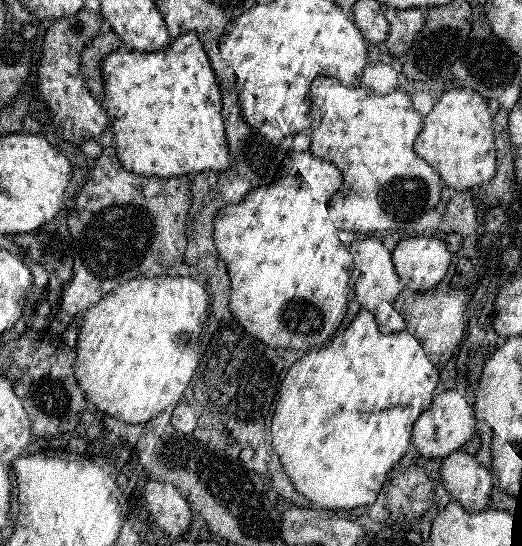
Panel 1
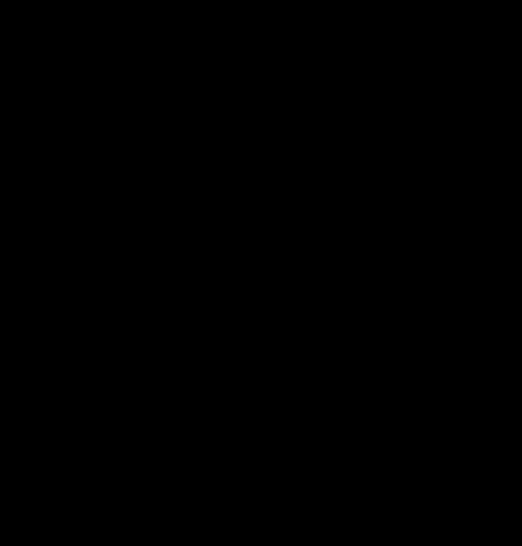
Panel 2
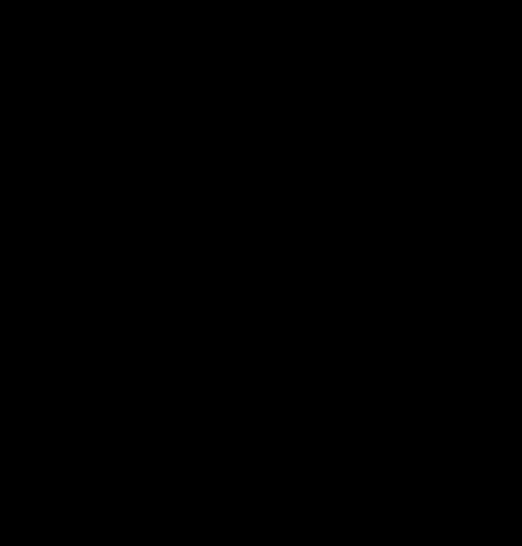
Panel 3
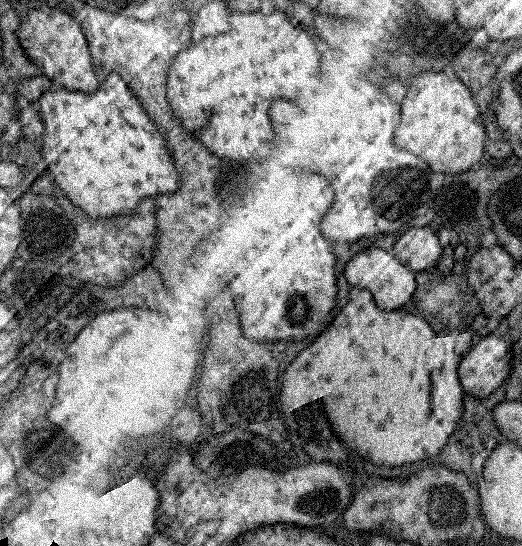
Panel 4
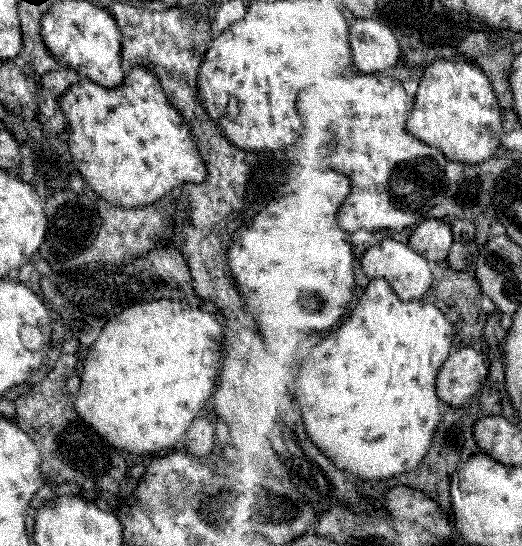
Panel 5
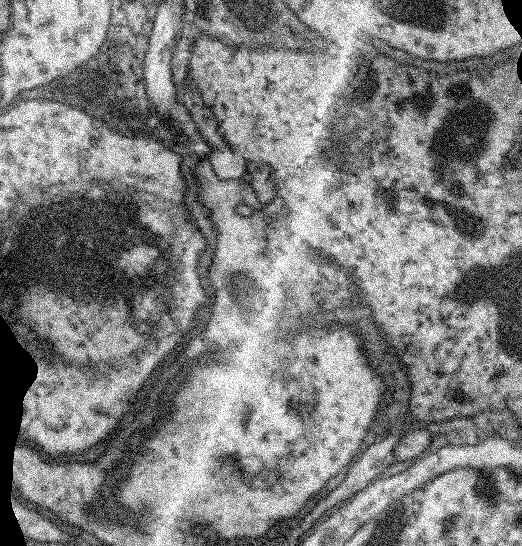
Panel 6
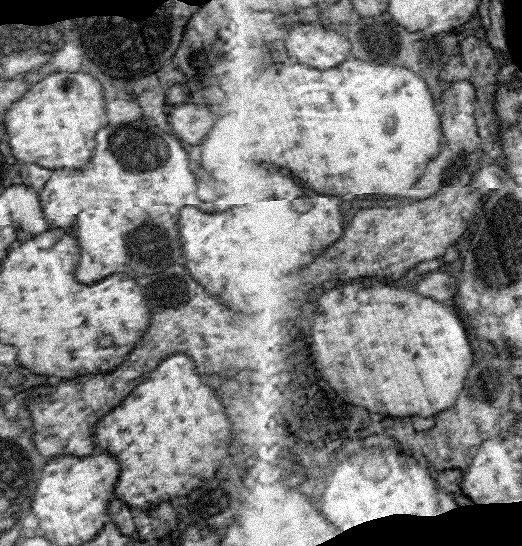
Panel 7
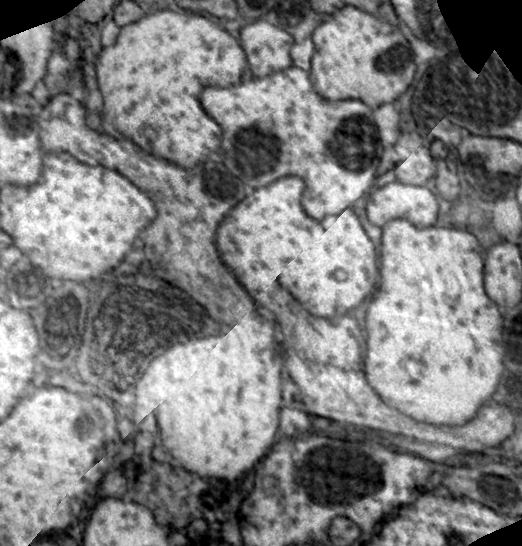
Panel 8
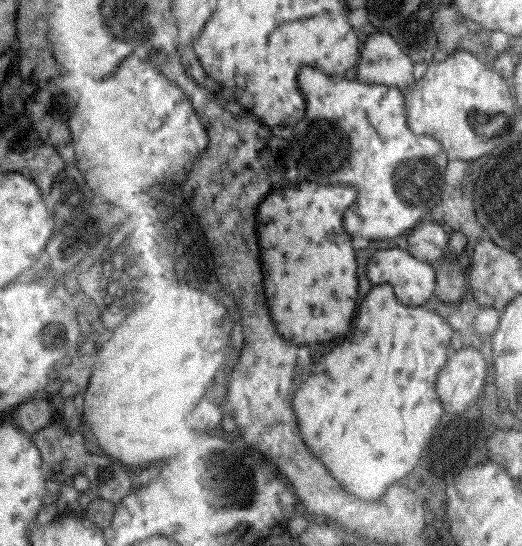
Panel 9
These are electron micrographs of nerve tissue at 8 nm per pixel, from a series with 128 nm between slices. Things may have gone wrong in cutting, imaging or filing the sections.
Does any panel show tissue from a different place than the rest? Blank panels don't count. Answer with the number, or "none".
6

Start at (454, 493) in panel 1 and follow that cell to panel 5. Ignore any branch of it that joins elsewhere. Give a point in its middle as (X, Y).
(509, 444)

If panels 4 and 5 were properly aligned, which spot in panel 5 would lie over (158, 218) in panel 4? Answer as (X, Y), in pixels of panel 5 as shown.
(182, 208)

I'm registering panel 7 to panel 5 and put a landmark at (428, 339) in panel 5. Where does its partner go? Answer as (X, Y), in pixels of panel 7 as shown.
(286, 88)

